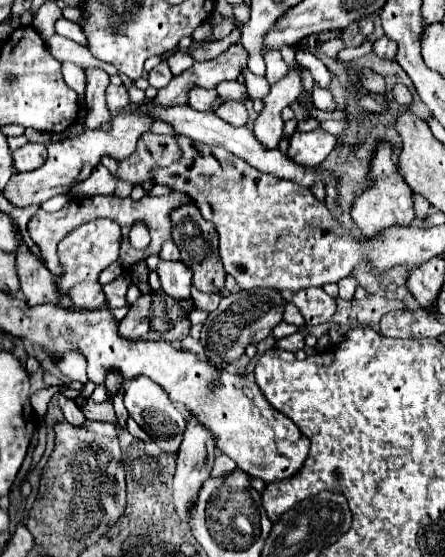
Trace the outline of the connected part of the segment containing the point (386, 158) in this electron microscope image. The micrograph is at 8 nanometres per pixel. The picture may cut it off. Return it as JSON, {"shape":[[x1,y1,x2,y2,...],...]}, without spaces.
{"shape":[[380,140,372,160,370,160,370,174,368,174,368,182,366,186,360,190,360,194,354,196,354,202,350,206,350,216,356,222,356,226,360,228,360,232,364,236,376,236,382,228,388,226,406,226,412,222,414,218,414,210,412,210,412,190,410,186,404,182,398,164,394,162,394,154,392,154,392,146,388,144,388,140]]}

